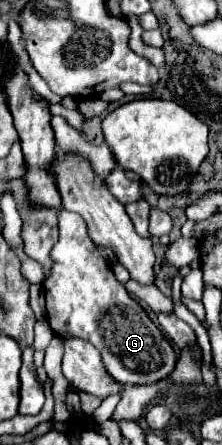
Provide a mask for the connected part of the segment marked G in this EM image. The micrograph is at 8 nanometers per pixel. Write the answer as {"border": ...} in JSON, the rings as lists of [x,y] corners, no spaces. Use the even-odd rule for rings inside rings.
{"border":[[[66,209],[58,217],[60,239],[52,247],[52,269],[44,281],[46,315],[60,337],[78,337],[92,343],[104,359],[106,371],[122,385],[152,385],[168,377],[176,365],[176,353],[146,311],[116,281],[108,261],[98,253],[86,233],[84,219]]]}

